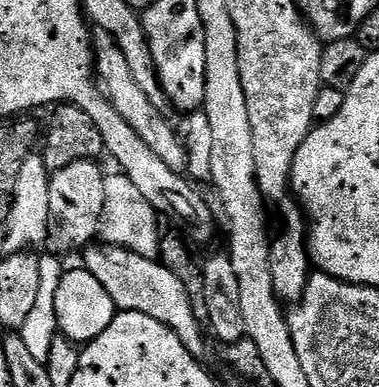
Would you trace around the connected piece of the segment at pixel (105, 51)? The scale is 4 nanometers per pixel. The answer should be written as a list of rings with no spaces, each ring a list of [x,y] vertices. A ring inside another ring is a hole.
[[[95,28],[91,46],[95,57],[95,79],[103,91],[103,97],[110,102],[113,110],[117,110],[117,114],[121,114],[121,118],[125,118],[125,122],[129,122],[129,127],[137,133],[137,138],[141,138],[141,142],[145,142],[145,146],[149,146],[149,150],[153,150],[153,154],[157,154],[157,158],[161,158],[161,162],[169,166],[169,170],[180,174],[186,173],[188,171],[186,168],[189,168],[186,143],[181,139],[180,133],[178,136],[171,129],[170,122],[163,117],[164,113],[153,106],[149,98],[145,98],[145,94],[137,86],[133,74],[129,71],[125,54],[121,54],[115,39],[105,34],[105,30]]]

